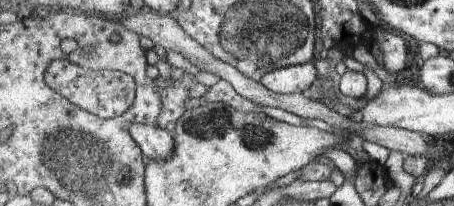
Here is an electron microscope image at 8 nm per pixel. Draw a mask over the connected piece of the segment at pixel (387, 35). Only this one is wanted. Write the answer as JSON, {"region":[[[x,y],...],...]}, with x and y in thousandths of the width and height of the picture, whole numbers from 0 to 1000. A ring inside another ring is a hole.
{"region":[[[841,131],[826,141],[826,175],[839,243],[839,277],[846,291],[846,320],[863,359],[881,359],[899,311],[899,223],[890,184],[872,155],[852,155]]]}

